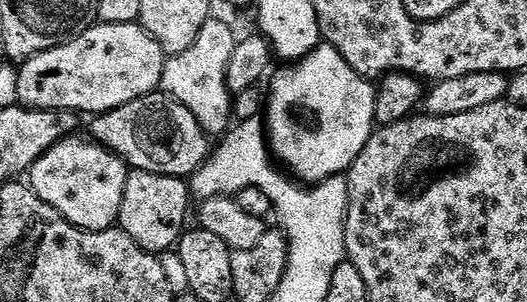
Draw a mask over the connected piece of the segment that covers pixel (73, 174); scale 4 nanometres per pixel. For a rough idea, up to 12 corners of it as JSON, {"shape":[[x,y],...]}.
{"shape":[[99,143],[44,159],[35,194],[76,227],[106,231],[130,168]]}

